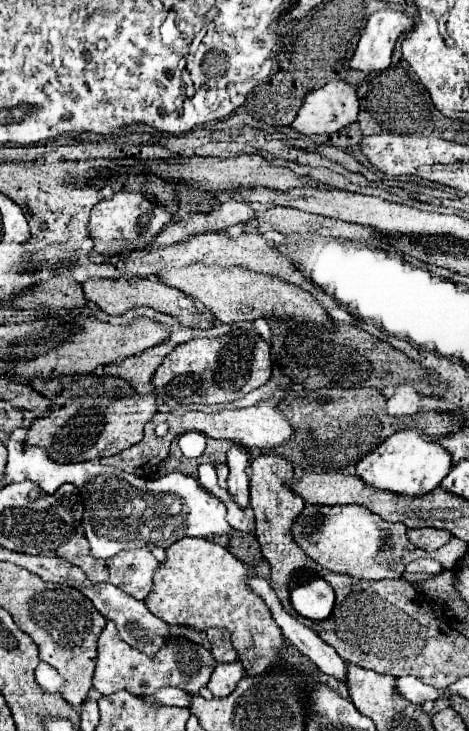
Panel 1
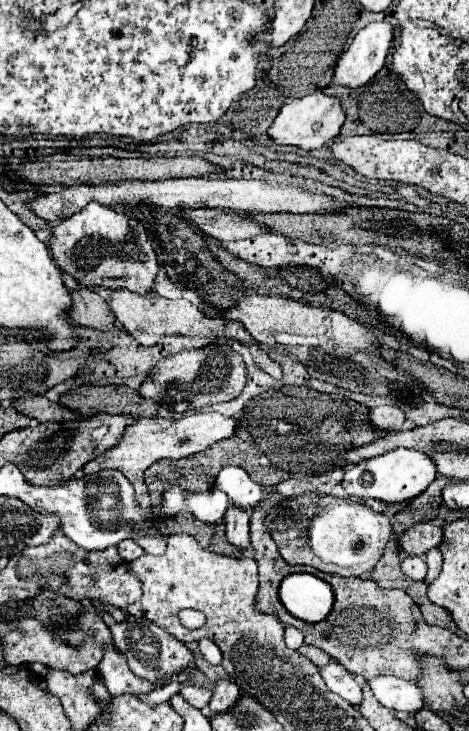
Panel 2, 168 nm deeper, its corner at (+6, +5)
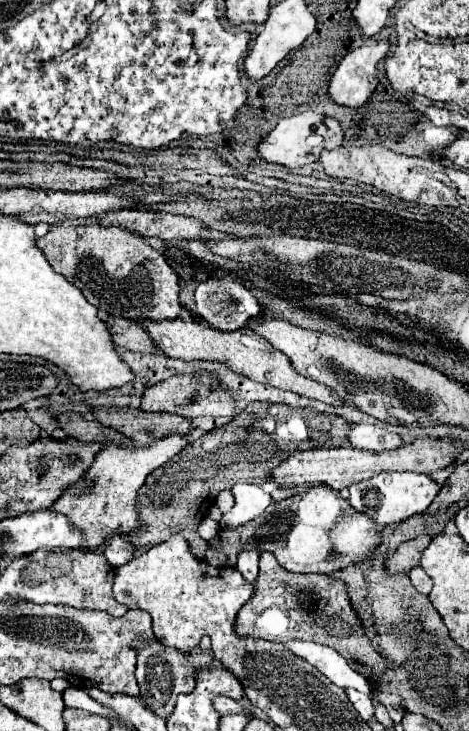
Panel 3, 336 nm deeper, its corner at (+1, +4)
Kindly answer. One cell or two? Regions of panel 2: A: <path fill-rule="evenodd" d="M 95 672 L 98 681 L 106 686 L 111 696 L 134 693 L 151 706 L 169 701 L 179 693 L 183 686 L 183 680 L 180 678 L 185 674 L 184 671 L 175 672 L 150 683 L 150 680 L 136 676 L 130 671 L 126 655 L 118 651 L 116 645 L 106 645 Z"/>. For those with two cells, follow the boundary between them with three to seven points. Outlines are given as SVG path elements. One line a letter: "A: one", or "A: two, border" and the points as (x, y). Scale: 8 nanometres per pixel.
A: two, border (179, 679), (173, 678), (168, 683), (156, 687), (148, 693), (136, 694)

